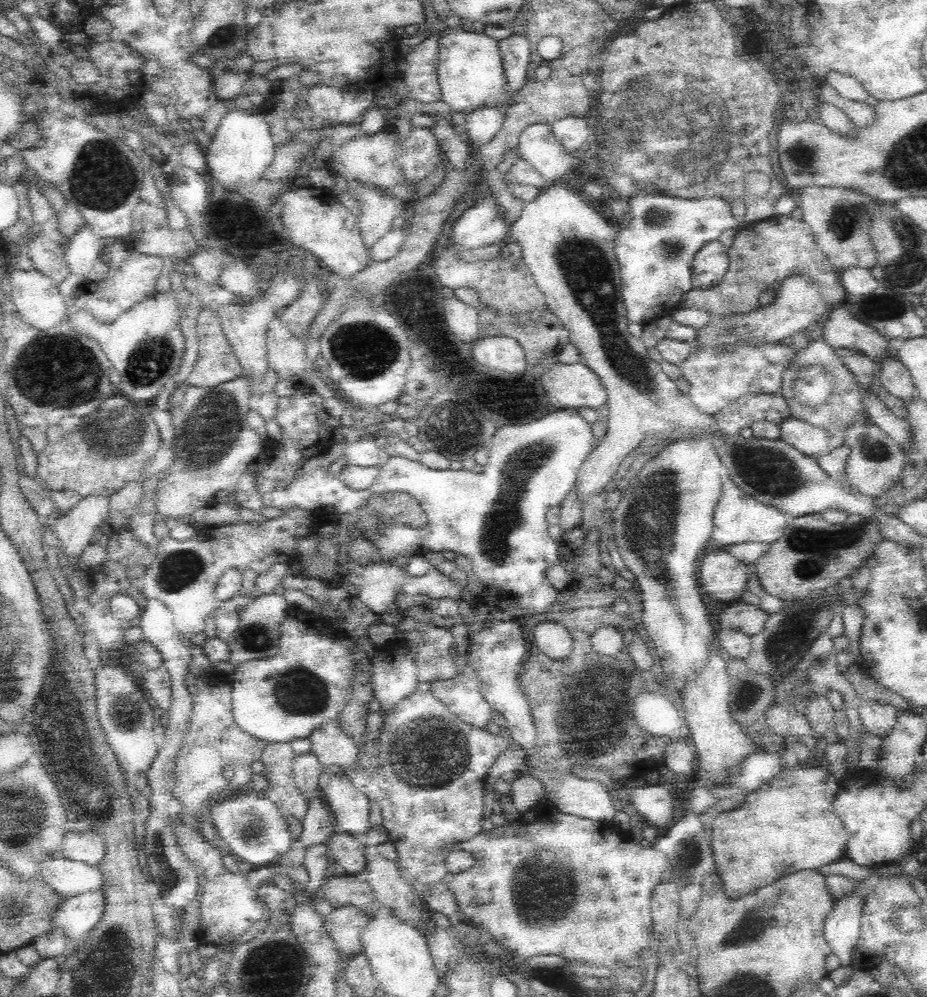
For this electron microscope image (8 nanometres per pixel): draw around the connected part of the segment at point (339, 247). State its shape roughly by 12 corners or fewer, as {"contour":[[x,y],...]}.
{"contour":[[330,188],[280,194],[286,240],[352,278],[370,266],[358,220]]}

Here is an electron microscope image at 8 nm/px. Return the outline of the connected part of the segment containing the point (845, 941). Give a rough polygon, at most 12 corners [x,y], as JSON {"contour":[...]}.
{"contour":[[836,900],[824,938],[842,966],[852,968],[860,942],[862,900]]}

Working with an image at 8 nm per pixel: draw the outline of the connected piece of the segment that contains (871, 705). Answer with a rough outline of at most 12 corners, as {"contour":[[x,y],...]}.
{"contour":[[860,700],[864,732],[886,738],[900,710],[874,700]]}

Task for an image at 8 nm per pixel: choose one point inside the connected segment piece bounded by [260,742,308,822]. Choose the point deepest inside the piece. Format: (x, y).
(277, 758)

